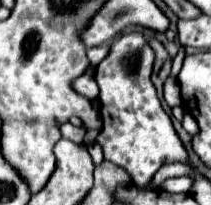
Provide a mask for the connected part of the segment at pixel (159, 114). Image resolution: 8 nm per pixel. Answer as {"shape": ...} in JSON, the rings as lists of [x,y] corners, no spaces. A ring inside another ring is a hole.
{"shape":[[[141,33],[117,37],[111,45],[111,53],[95,67],[95,81],[101,89],[99,113],[103,121],[97,141],[103,147],[105,159],[123,167],[137,187],[147,187],[151,177],[165,163],[189,163],[187,149],[175,133],[171,117],[161,107],[151,71],[153,49]]]}

